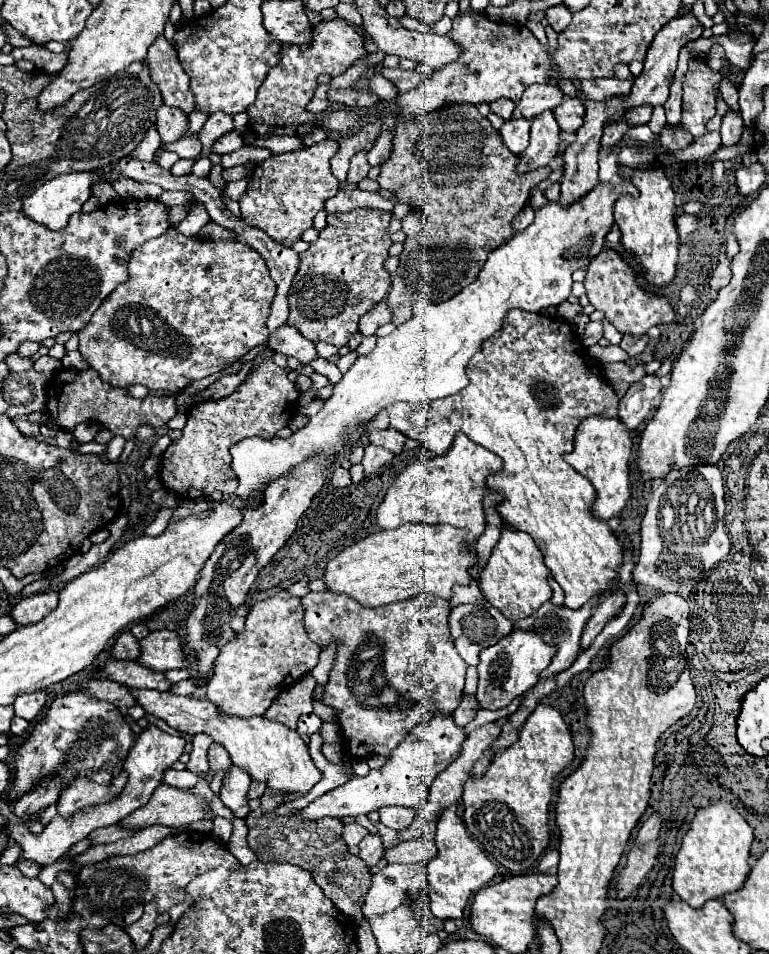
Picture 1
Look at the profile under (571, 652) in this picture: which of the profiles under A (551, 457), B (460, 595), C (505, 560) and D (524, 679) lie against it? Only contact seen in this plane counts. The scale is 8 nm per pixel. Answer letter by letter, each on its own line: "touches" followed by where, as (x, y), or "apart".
A: touches (584, 604)
B: apart
C: touches (540, 606)
D: touches (549, 644)

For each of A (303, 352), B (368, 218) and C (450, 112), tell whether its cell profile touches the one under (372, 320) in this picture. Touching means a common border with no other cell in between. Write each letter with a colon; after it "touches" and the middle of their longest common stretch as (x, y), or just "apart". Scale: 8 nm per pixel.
A: apart
B: touches (367, 311)
C: touches (389, 309)

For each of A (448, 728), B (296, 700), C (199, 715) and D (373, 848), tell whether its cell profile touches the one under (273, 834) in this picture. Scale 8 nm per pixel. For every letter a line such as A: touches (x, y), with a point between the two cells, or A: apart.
A: touches (314, 819)
B: apart
C: touches (276, 790)
D: touches (364, 861)

